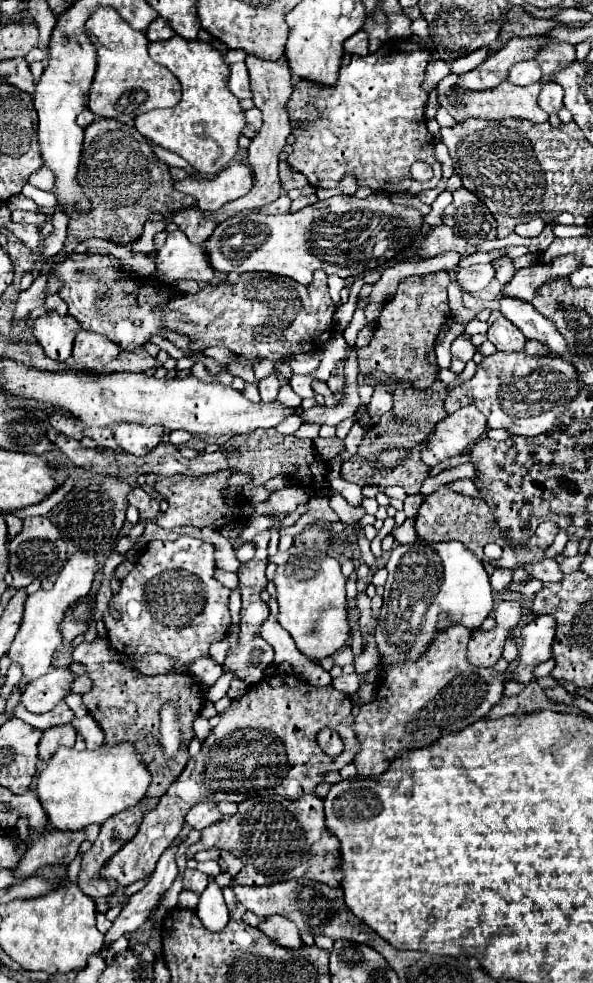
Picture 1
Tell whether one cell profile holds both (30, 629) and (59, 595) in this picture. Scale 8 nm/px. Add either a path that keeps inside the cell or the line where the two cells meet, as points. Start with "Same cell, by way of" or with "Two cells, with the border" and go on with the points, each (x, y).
Same cell, by way of (46, 615)

